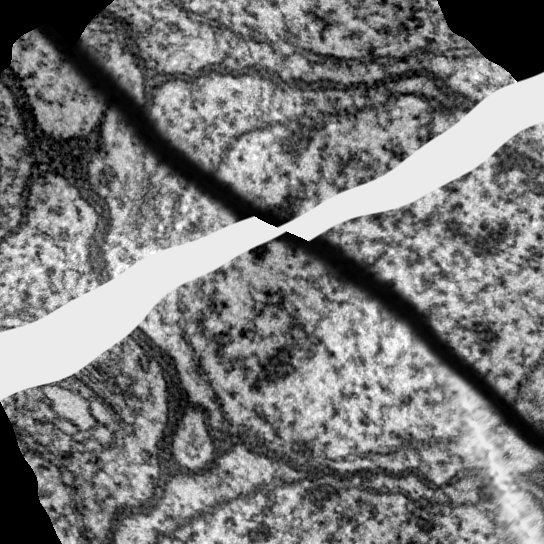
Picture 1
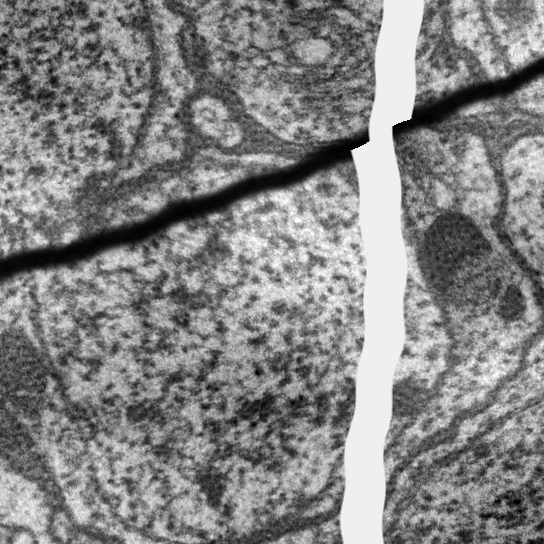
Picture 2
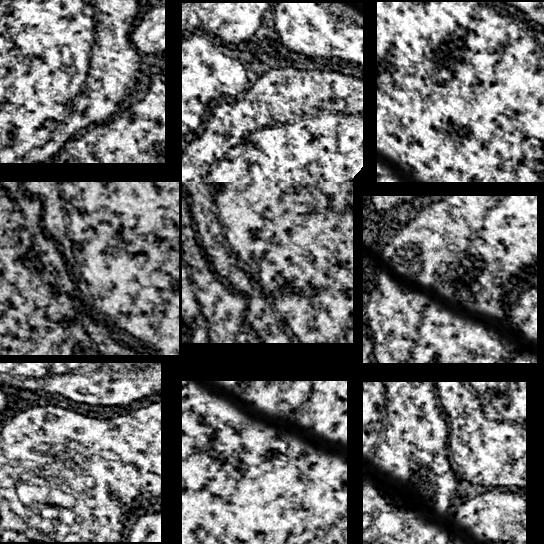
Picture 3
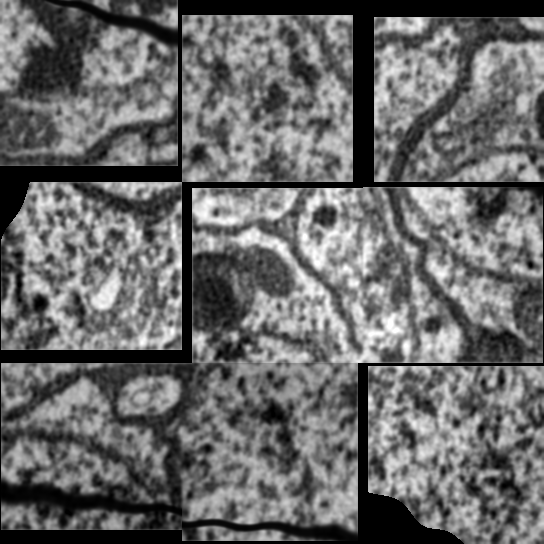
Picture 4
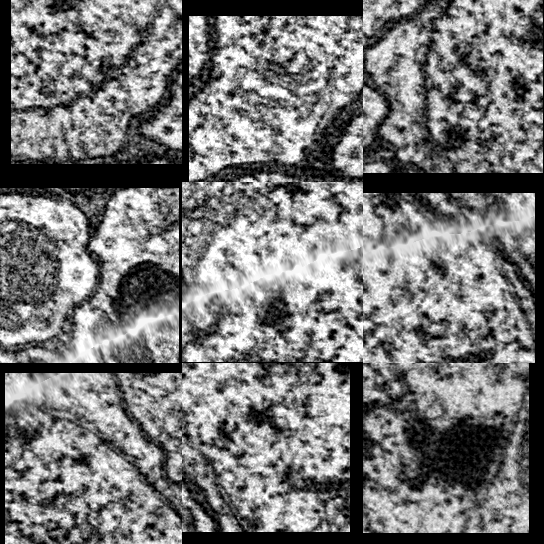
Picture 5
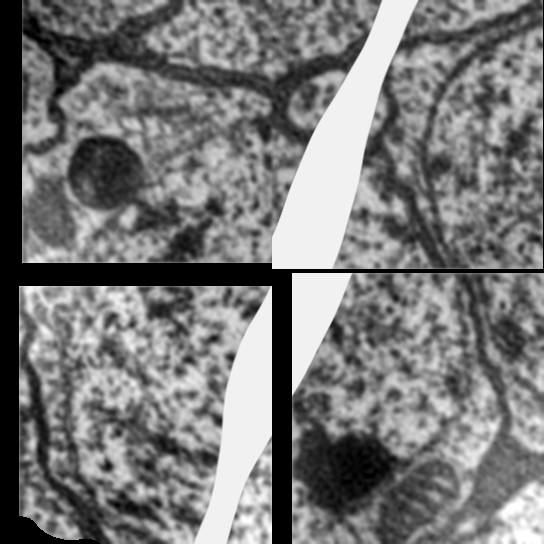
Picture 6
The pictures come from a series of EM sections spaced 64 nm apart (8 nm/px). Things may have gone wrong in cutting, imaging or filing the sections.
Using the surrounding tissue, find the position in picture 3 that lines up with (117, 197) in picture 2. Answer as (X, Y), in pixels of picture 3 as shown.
(89, 305)

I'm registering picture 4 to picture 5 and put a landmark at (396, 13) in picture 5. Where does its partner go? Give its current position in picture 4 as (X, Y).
(34, 386)

